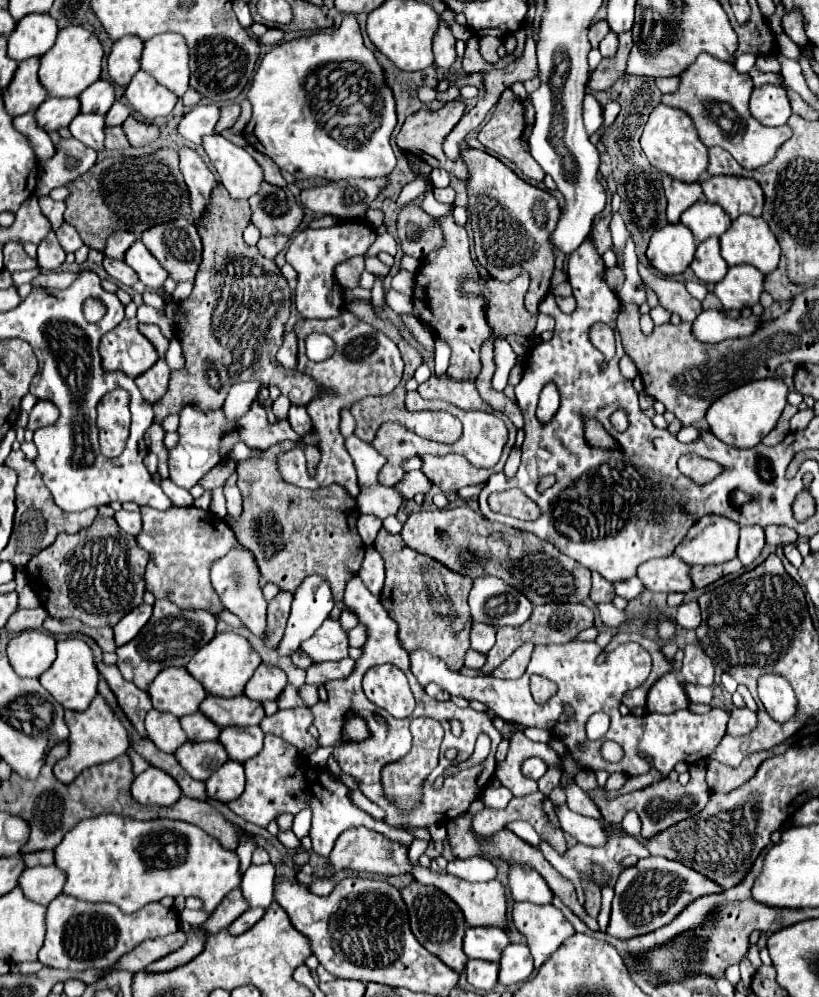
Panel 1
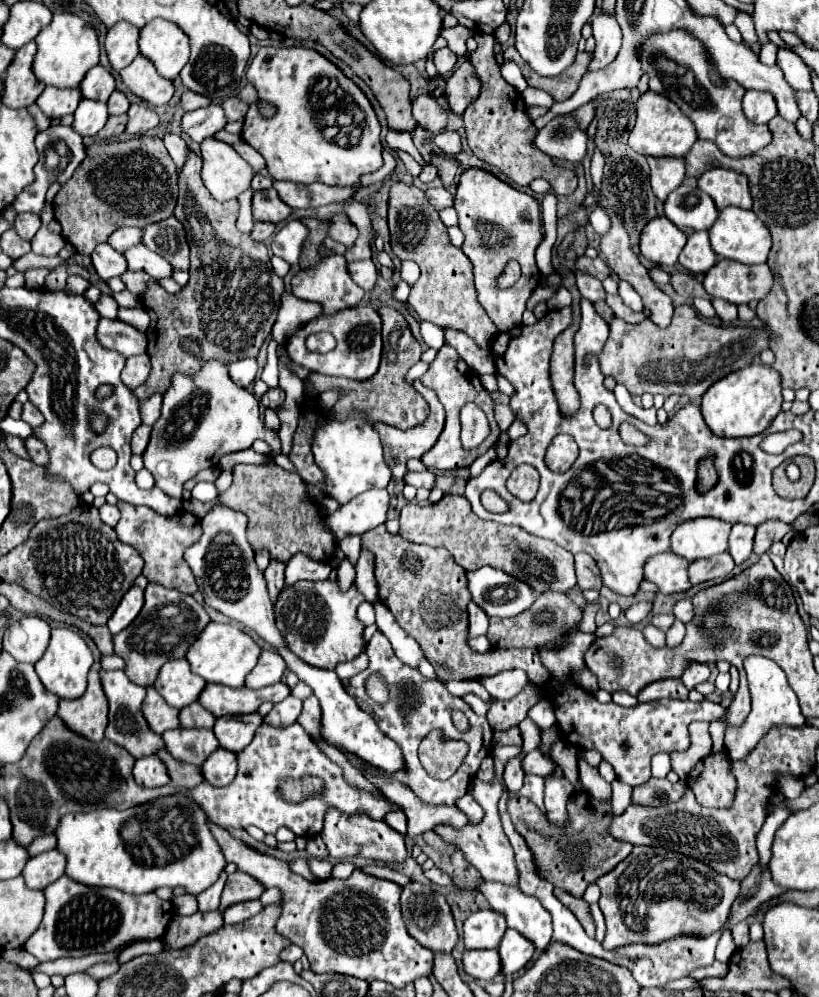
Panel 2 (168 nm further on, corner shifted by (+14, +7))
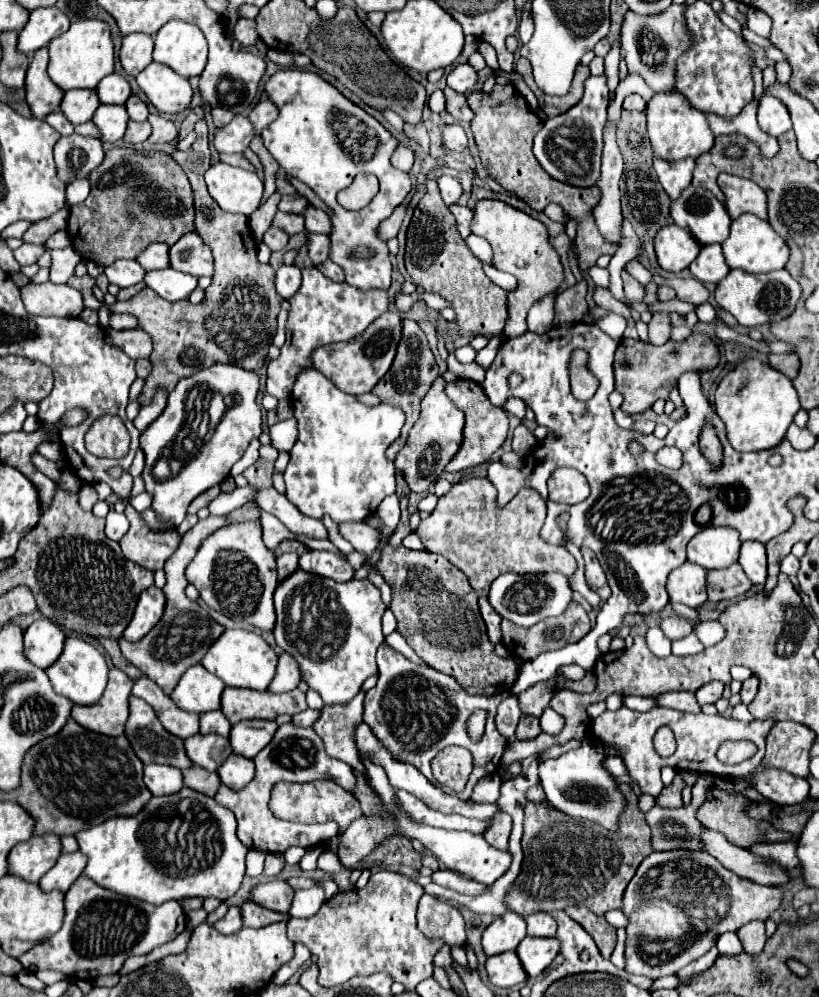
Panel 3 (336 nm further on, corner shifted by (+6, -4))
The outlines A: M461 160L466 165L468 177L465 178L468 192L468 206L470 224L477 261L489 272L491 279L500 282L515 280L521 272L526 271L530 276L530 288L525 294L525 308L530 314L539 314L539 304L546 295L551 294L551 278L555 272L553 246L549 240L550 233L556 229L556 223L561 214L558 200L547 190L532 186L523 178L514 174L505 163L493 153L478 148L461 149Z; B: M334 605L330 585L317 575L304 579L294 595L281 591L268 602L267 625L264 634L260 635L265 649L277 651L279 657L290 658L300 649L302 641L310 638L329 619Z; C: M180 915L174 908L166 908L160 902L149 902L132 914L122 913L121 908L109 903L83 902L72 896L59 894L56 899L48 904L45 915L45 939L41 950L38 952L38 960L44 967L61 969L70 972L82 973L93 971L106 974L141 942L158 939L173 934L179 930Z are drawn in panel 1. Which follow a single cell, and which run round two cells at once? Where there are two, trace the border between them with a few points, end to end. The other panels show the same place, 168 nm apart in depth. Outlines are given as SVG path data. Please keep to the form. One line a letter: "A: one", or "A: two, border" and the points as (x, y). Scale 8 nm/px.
A: one
B: two, border (293, 595), (283, 634), (277, 646), (273, 649)
C: one

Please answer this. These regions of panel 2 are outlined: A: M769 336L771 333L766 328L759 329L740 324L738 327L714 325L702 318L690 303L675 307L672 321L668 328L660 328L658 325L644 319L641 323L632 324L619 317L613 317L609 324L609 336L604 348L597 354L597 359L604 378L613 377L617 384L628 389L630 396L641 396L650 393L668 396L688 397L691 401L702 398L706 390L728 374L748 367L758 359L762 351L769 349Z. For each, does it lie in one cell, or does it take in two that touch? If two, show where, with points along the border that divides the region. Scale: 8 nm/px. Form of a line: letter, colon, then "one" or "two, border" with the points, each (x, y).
A: one

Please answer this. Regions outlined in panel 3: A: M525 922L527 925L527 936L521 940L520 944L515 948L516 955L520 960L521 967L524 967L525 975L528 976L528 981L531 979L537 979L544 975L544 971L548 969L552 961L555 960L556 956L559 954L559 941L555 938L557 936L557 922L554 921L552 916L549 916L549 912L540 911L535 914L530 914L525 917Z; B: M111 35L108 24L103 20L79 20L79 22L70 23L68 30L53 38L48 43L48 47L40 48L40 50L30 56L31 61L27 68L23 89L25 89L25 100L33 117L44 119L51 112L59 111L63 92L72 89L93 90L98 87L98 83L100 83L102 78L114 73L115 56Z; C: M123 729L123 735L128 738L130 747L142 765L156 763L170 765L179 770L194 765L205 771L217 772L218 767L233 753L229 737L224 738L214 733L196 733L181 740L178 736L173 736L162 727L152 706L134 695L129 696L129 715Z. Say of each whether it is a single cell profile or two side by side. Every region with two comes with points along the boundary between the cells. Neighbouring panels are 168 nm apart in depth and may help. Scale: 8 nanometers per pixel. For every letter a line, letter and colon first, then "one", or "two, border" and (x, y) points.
A: two, border (527, 935), (541, 937), (554, 938)
B: two, border (47, 47), (47, 75), (63, 91)
C: two, border (183, 740), (185, 755), (192, 765)

